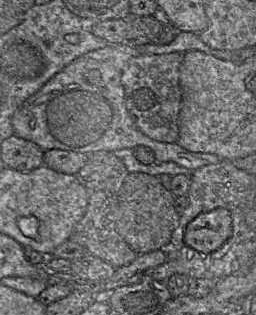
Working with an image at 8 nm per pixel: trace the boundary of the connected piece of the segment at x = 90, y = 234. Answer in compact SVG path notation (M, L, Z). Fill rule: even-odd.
M97 151L89 154L85 165L75 174L87 191L88 205L68 240L83 246L87 254L99 257L114 267L127 265L138 255L115 230L118 194L128 173L124 163L113 152Z

